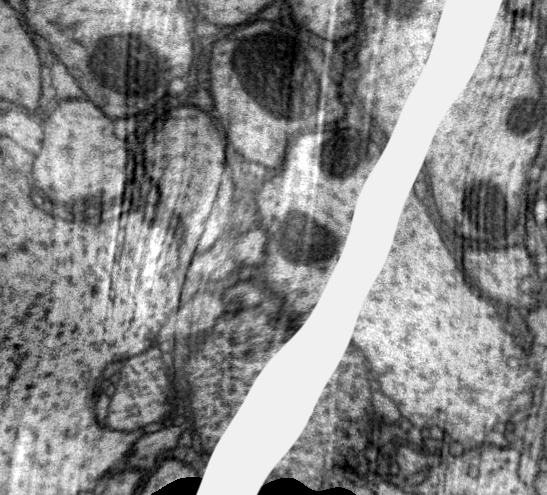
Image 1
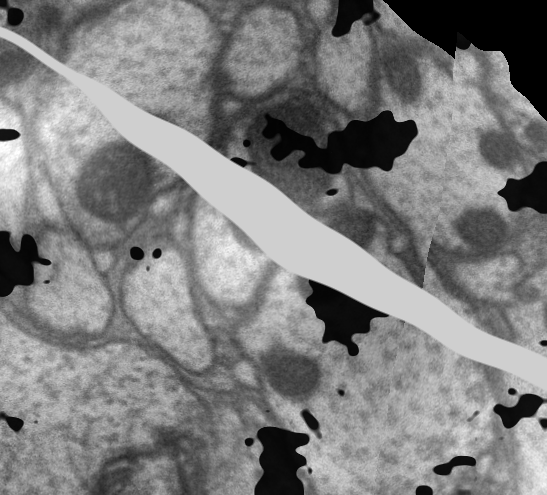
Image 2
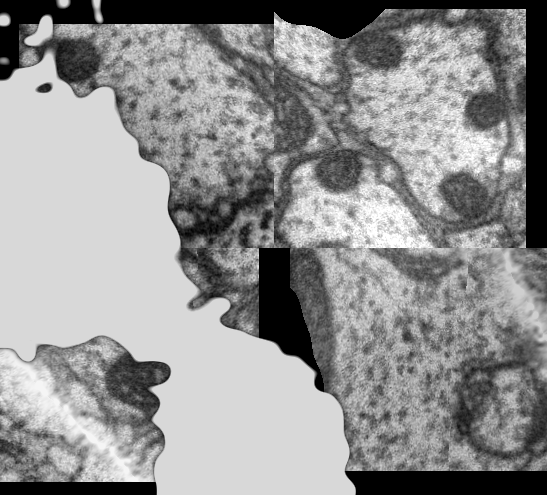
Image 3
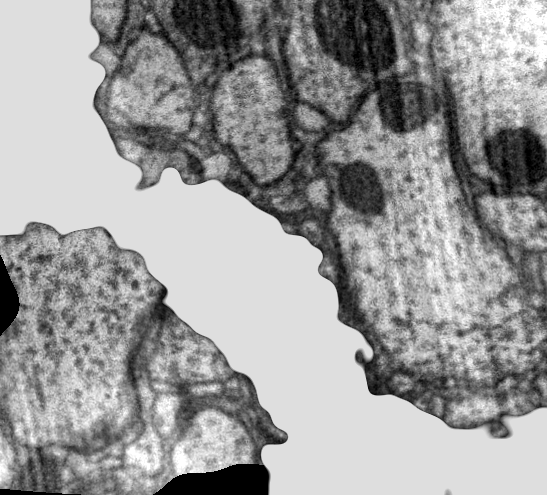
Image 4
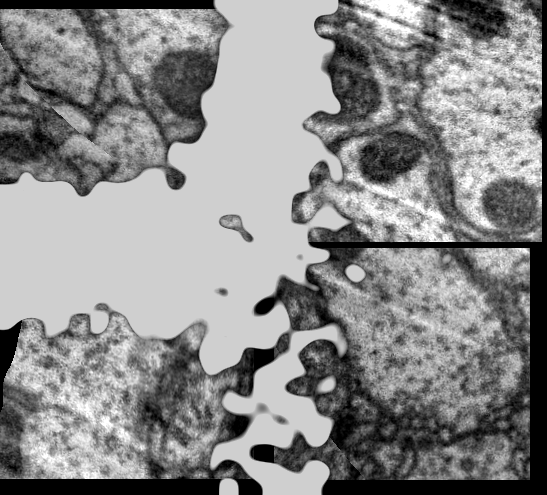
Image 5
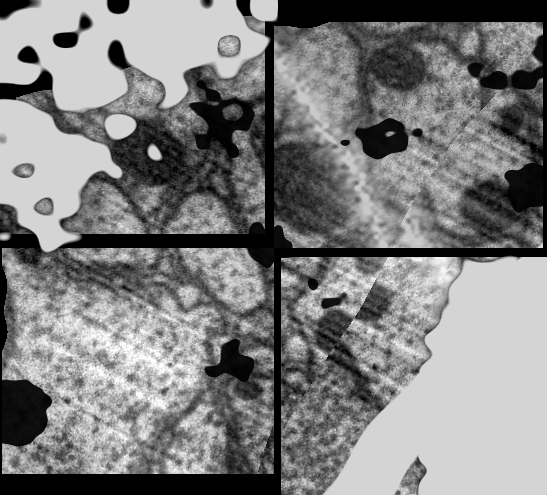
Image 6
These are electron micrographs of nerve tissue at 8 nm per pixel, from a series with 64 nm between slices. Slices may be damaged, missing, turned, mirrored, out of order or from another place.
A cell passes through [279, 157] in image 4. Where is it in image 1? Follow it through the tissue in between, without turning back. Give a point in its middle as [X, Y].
[184, 152]

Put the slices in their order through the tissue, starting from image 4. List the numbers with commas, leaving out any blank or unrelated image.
4, 6, 5, 1, 2, 3

